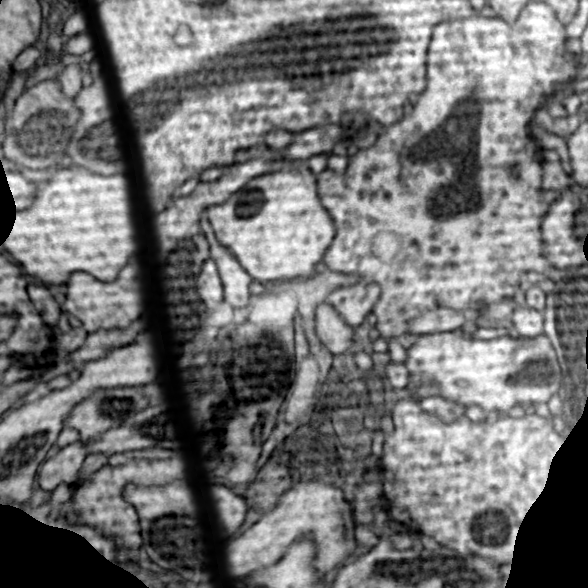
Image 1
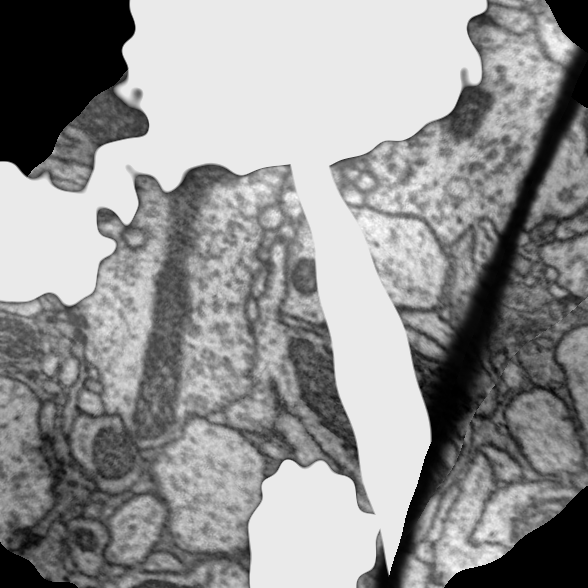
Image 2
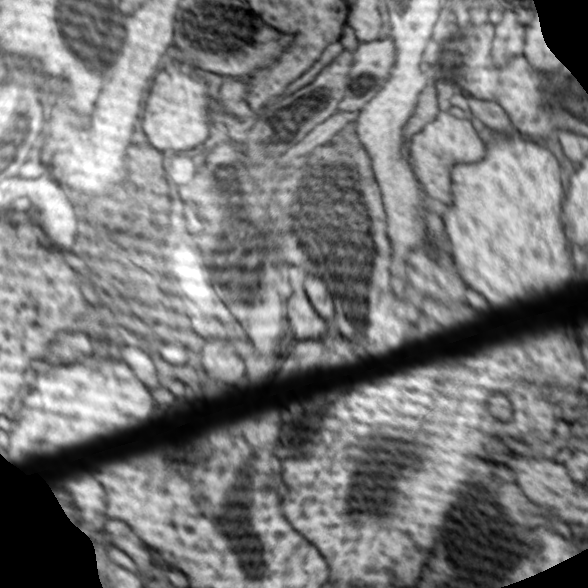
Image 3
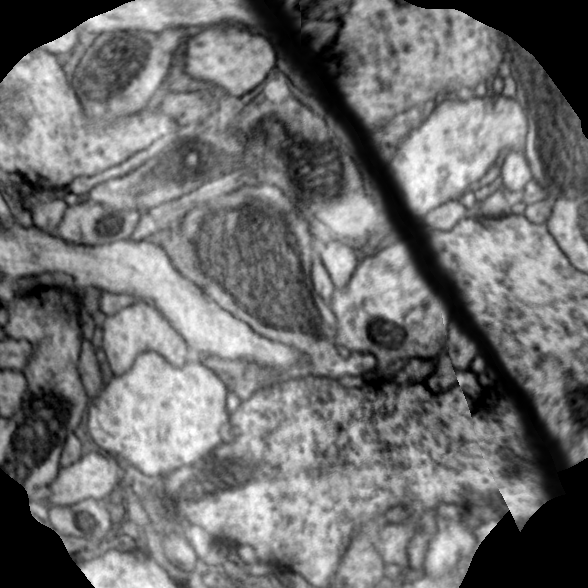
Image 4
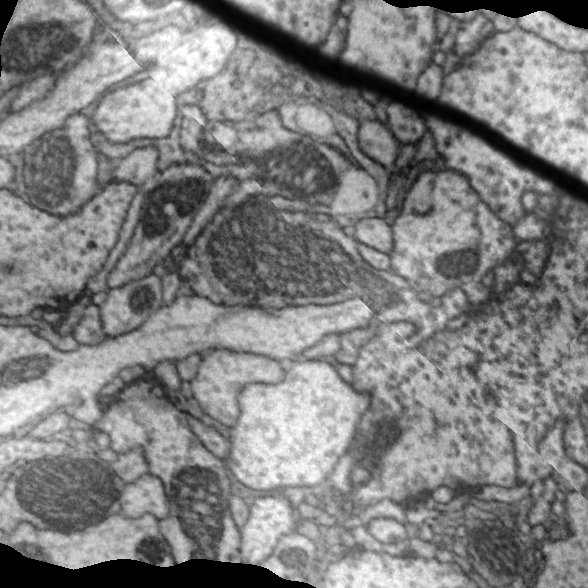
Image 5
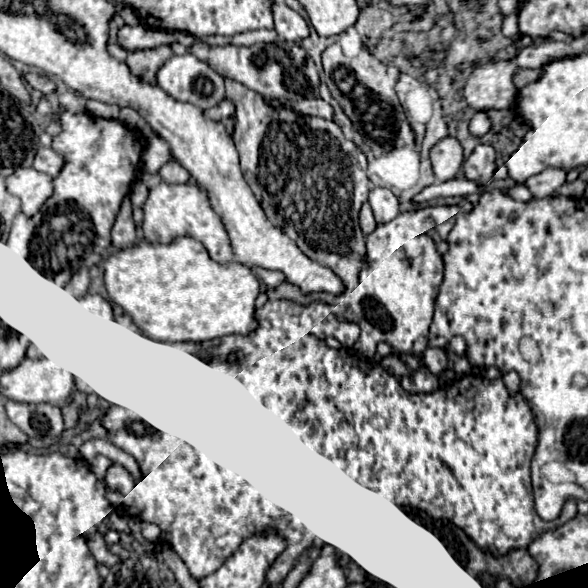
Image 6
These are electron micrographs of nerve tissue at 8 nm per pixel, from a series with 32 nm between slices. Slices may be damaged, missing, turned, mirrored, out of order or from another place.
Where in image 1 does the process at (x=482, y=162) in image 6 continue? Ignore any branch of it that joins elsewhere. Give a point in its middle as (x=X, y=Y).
(x=355, y=302)

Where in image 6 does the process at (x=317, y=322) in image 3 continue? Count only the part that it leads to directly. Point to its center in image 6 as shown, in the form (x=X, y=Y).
(x=382, y=198)

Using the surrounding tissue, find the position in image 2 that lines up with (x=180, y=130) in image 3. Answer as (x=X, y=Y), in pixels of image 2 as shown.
(x=532, y=411)

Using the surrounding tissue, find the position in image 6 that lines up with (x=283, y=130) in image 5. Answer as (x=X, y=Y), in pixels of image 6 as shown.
(x=390, y=90)

